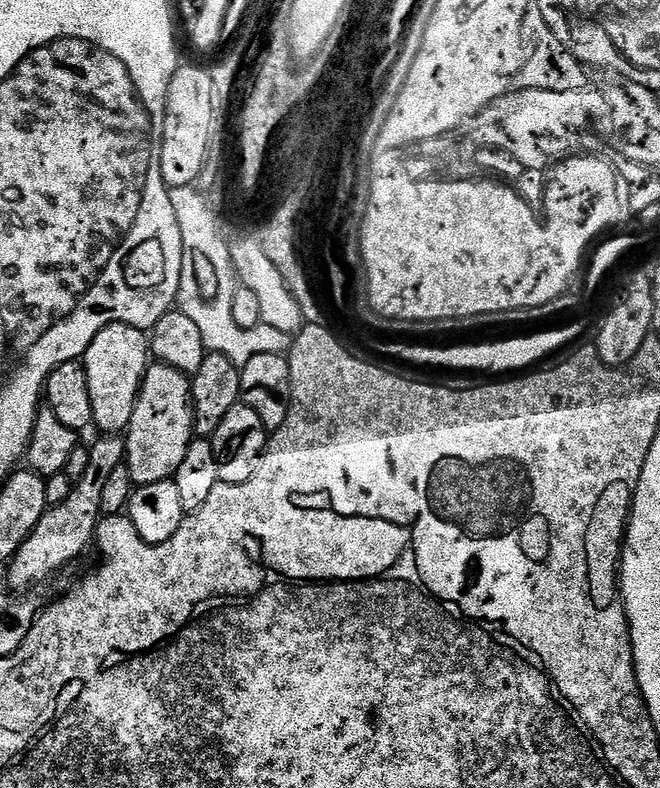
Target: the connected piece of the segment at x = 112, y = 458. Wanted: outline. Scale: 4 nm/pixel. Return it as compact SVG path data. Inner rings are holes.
M108 434L100 439L104 440L93 446L80 484L78 480L70 496L61 505L49 507L31 538L18 549L7 565L7 581L17 593L31 593L31 588L46 583L55 572L74 563L87 550L88 543L93 543L104 510L102 494L106 491L106 482L110 482L110 474L114 474L114 470L118 470L126 460L126 444L119 435Z

